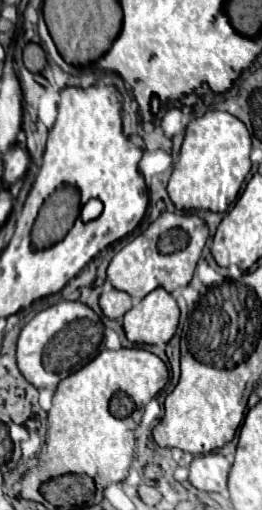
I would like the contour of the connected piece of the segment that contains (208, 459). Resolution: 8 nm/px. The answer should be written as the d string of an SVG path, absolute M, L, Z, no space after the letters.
M220 453L198 455L190 463L190 485L206 493L222 493L226 489L230 463Z

